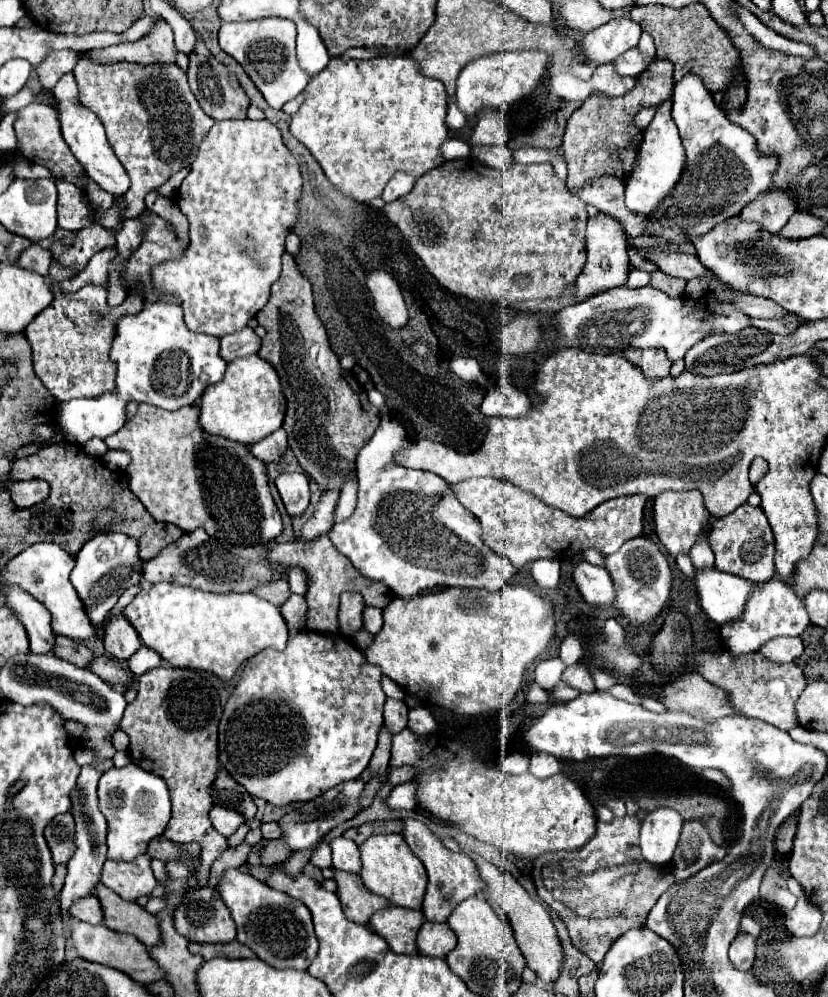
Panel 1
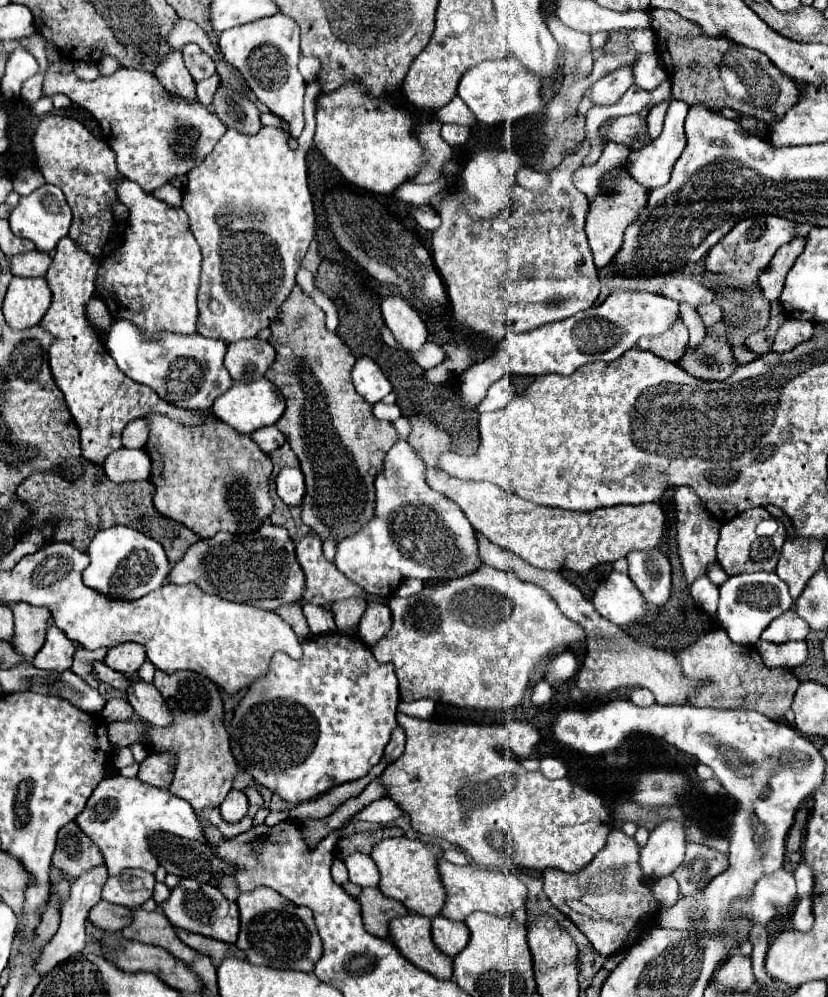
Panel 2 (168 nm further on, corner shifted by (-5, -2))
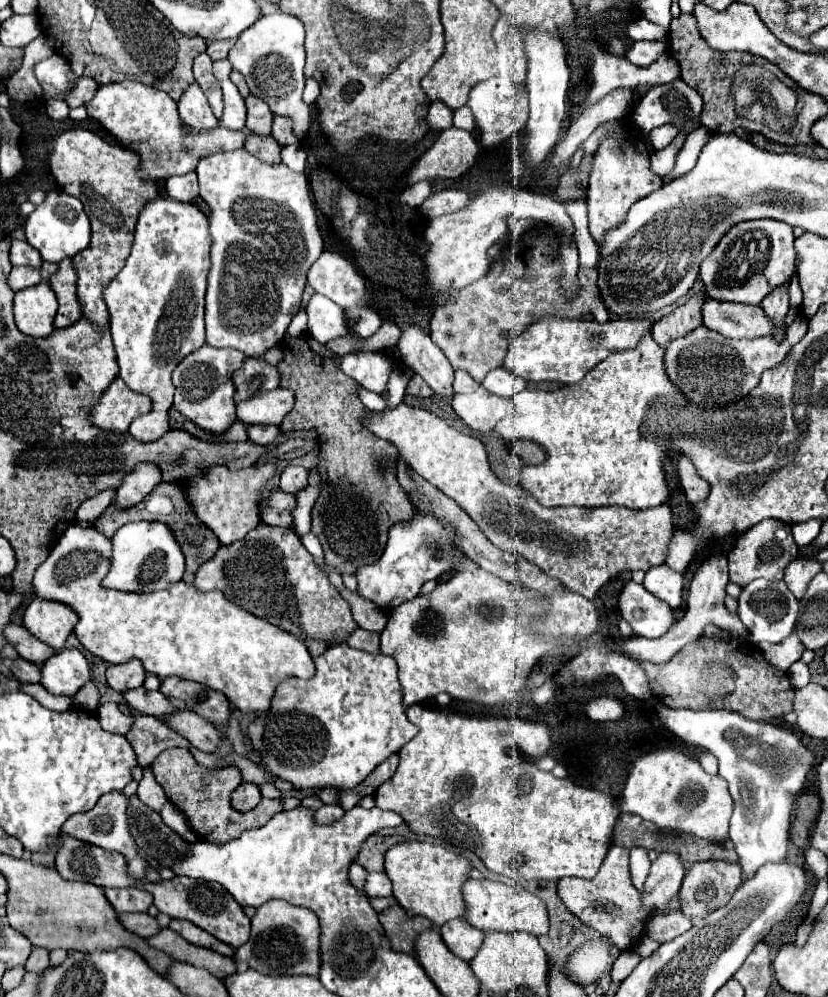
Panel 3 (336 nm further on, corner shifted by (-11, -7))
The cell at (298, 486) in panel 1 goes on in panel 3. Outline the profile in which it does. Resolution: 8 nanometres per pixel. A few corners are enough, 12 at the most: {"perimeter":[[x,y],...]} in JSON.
{"perimeter":[[287,465],[281,491],[299,493],[307,487],[307,469]]}

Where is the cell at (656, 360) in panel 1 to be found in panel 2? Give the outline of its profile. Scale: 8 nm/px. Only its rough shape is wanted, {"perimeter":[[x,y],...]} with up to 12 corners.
{"perimeter":[[679,318],[655,338],[641,338],[637,348],[677,362],[687,350],[687,328]]}

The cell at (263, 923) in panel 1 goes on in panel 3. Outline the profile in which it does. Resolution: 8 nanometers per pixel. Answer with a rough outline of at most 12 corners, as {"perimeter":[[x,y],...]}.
{"perimeter":[[267,901],[235,961],[267,975],[317,975],[313,911]]}

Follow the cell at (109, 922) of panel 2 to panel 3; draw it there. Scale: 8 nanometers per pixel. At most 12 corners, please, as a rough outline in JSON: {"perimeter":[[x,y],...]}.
{"perimeter":[[149,913],[119,915],[125,929],[147,939],[161,931]]}

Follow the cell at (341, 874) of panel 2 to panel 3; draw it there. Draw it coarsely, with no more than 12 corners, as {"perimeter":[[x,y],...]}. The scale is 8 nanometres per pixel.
{"perimeter":[[359,863],[349,869],[349,879],[357,889],[363,889],[367,869]]}

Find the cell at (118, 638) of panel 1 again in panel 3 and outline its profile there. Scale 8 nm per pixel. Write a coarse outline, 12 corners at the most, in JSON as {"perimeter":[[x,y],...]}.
{"perimeter":[[139,661],[107,667],[107,685],[117,693],[145,681]]}

